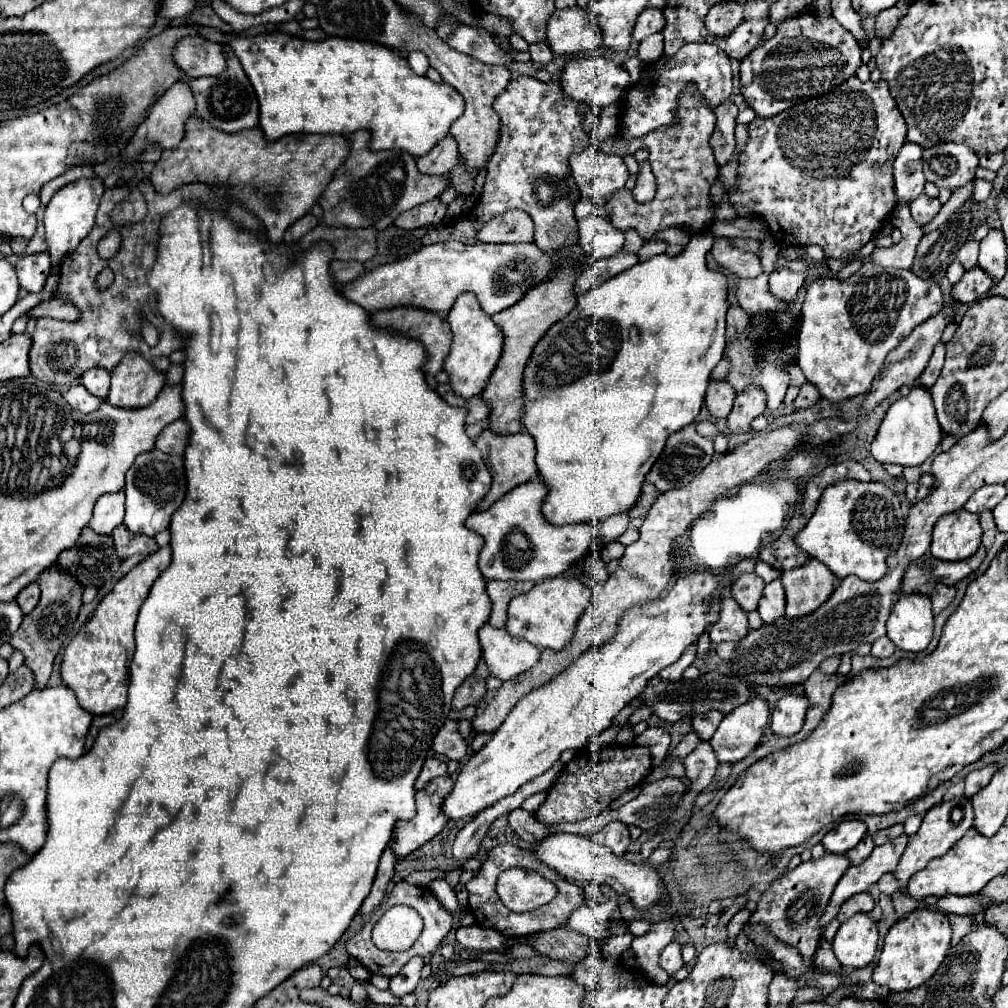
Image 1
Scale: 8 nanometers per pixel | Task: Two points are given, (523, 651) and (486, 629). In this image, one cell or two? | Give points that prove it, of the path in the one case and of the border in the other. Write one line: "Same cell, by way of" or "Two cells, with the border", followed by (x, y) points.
Same cell, by way of (505, 643)

